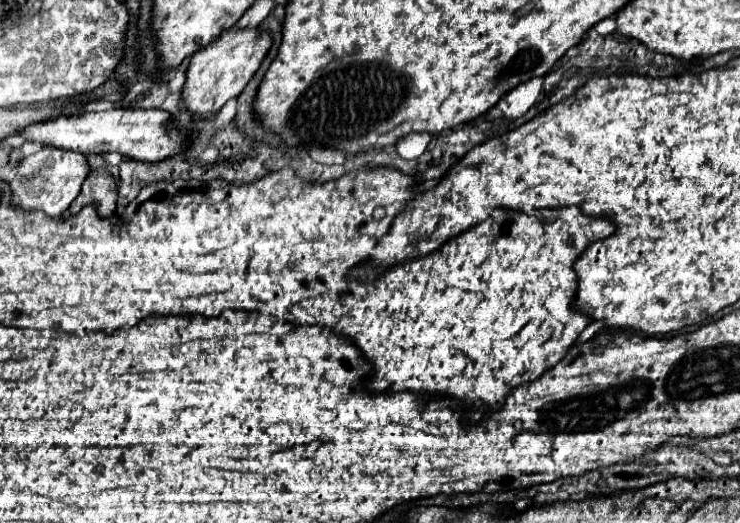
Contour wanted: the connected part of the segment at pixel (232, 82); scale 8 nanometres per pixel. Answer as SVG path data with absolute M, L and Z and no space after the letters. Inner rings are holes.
M231 29L225 35L221 35L217 41L207 45L205 49L197 51L187 63L187 77L181 93L181 103L185 105L185 109L199 117L217 113L229 99L235 99L245 89L249 79L259 69L269 47L271 47L271 37L265 31Z

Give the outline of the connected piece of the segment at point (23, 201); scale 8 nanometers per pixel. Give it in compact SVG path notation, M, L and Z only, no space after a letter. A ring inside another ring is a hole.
M45 147L33 155L27 155L17 165L17 175L9 181L11 189L11 205L21 207L23 211L43 211L53 219L61 219L69 209L71 201L79 195L81 183L89 175L89 165L85 155L65 149Z

